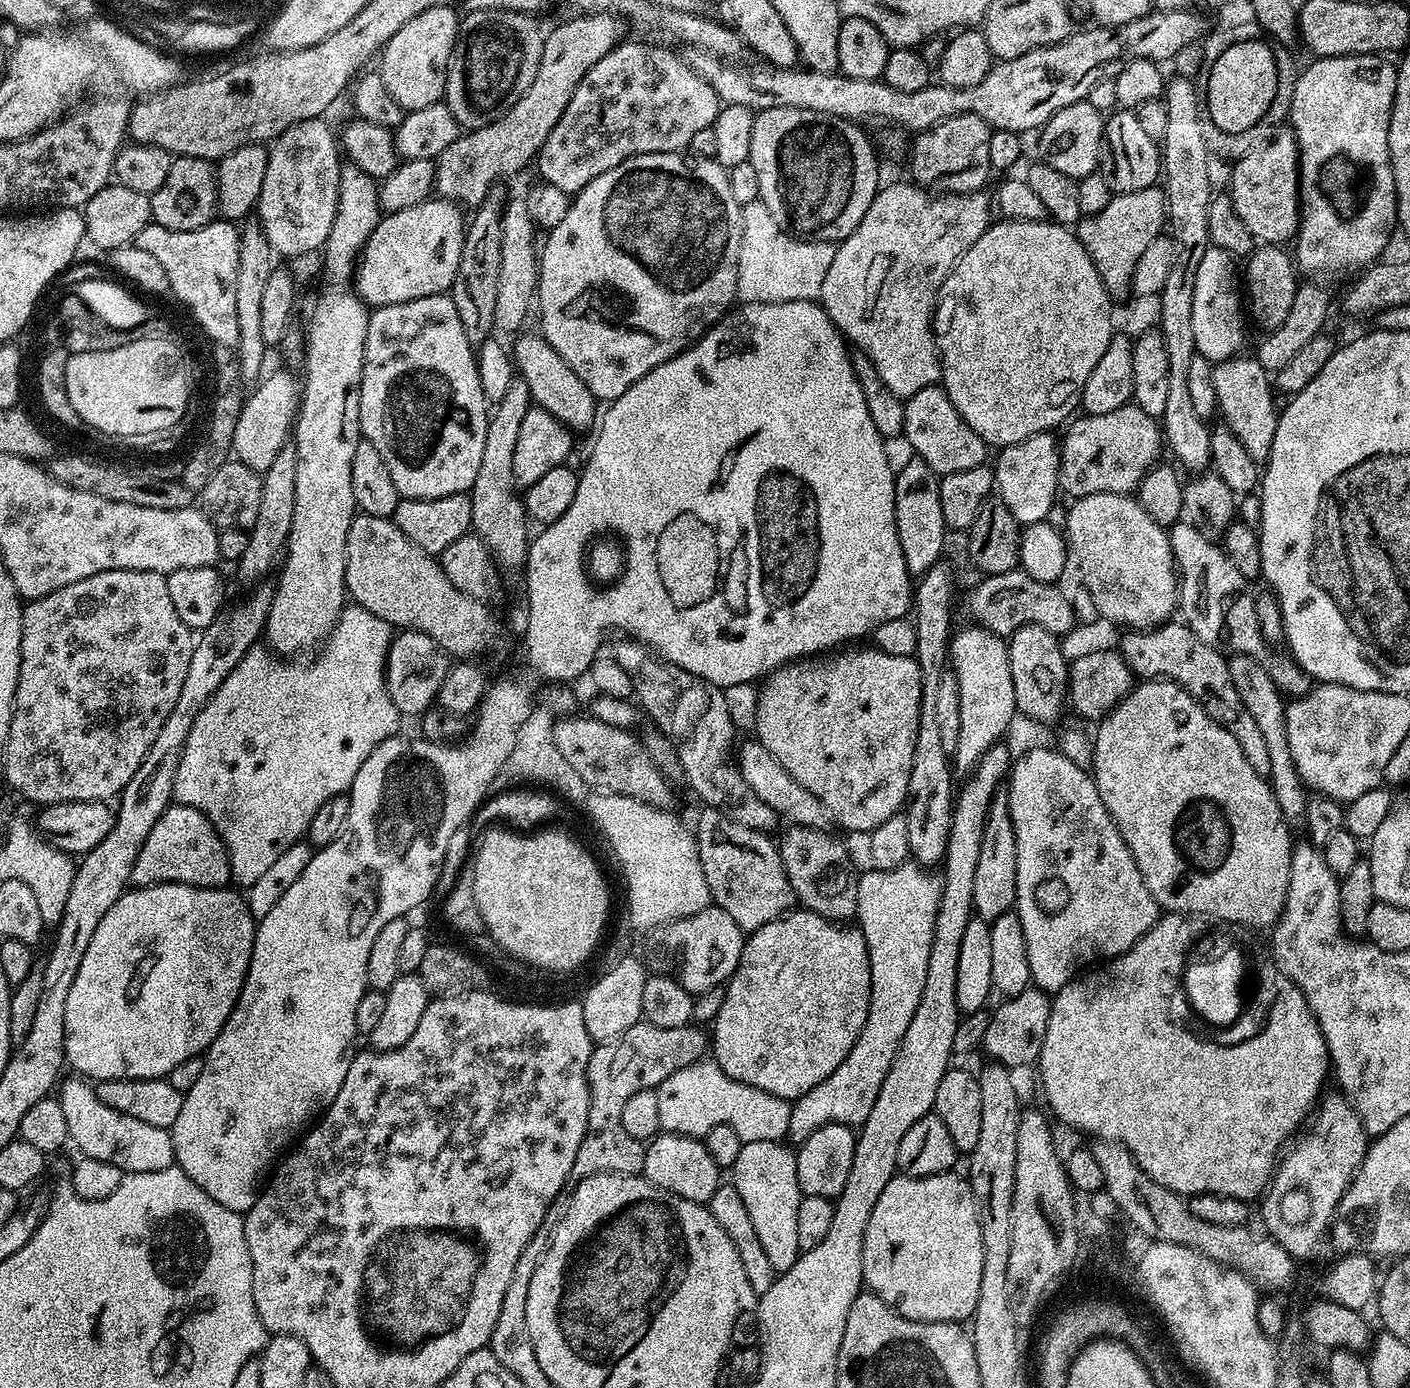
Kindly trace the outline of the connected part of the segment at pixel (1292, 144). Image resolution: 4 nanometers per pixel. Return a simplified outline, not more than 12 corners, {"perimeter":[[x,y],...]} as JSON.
{"perimeter":[[1288,126],[1231,168],[1232,205],[1265,245],[1300,227],[1300,151]]}

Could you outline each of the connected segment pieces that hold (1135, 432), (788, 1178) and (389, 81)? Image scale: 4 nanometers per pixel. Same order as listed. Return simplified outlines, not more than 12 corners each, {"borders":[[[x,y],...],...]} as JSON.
{"borders":[[[1084,414],[1059,441],[1059,491],[1135,493],[1161,459],[1157,417]],[[746,1143],[730,1182],[777,1274],[798,1246],[795,1151]],[[434,6],[379,53],[405,113],[441,103],[461,21]]]}

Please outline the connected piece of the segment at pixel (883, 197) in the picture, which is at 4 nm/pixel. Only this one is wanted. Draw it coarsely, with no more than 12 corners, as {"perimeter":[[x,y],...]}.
{"perimeter":[[885,183],[818,297],[901,398],[941,379],[936,302],[987,191]]}

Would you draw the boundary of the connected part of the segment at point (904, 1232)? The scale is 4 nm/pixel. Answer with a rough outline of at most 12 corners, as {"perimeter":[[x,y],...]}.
{"perimeter":[[963,1175],[892,1177],[864,1284],[907,1320],[964,1322],[982,1230]]}

